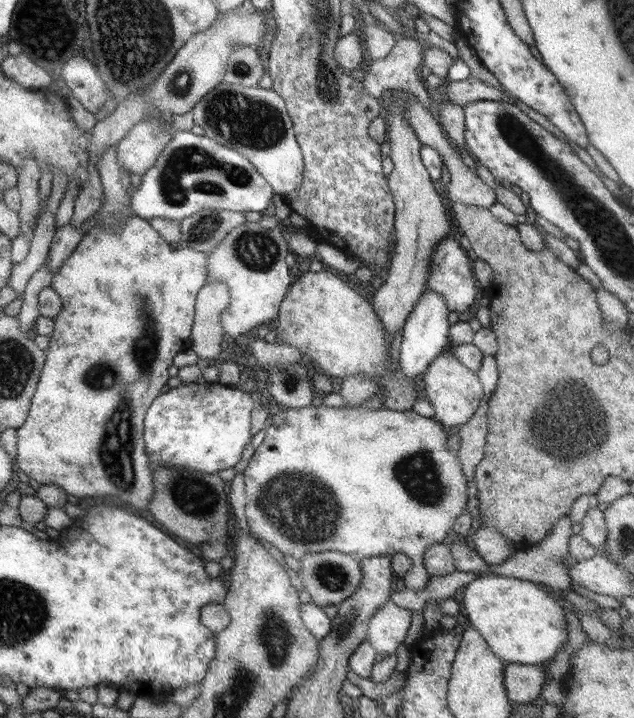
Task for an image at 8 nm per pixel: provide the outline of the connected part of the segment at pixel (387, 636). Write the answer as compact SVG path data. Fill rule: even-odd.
M389 600L369 620L367 639L380 657L396 652L396 648L406 638L411 618L412 611L398 607Z

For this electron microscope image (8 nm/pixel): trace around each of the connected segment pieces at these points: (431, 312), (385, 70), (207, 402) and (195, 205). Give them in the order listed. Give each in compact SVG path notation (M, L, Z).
M424 291L420 300L417 300L414 310L410 312L403 326L399 366L402 367L404 378L415 380L418 375L426 372L428 365L436 357L448 349L448 337L452 326L448 322L449 314L446 299L436 291Z
M401 28L397 33L396 44L392 47L390 54L383 59L374 59L368 69L366 69L366 77L362 80L363 91L368 91L372 96L380 96L383 90L399 90L410 92L424 105L426 110L432 111L434 114L435 103L431 100L428 91L421 82L420 63L422 60L423 48L410 37L406 37L406 28Z
M184 383L179 388L160 393L146 411L143 420L143 439L150 466L182 466L202 473L218 473L234 468L242 460L242 452L251 443L251 412L254 401L249 393L219 383Z
M173 131L172 140L161 152L141 185L132 191L129 209L143 219L161 218L183 221L204 209L262 213L272 195L268 181L242 154L190 131Z

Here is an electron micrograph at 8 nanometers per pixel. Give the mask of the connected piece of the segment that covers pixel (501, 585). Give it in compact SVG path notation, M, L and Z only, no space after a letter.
M485 574L466 586L461 620L469 620L506 663L548 665L569 638L566 612L538 583Z

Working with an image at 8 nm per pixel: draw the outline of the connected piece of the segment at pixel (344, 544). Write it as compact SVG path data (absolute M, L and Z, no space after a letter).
M326 405L290 409L274 408L273 423L266 430L265 439L260 442L260 447L243 472L248 526L256 536L267 540L280 552L293 556L297 560L304 555L324 551L343 552L355 557L405 554L413 560L413 565L409 568L407 579L404 581L405 586L410 590L423 591L430 577L423 563L424 553L433 544L442 542L452 531L455 520L468 511L468 477L462 470L462 463L456 456L457 452L448 450L448 439L451 433L438 421L421 416L413 410L398 412L386 408L371 409L362 406L336 408Z

